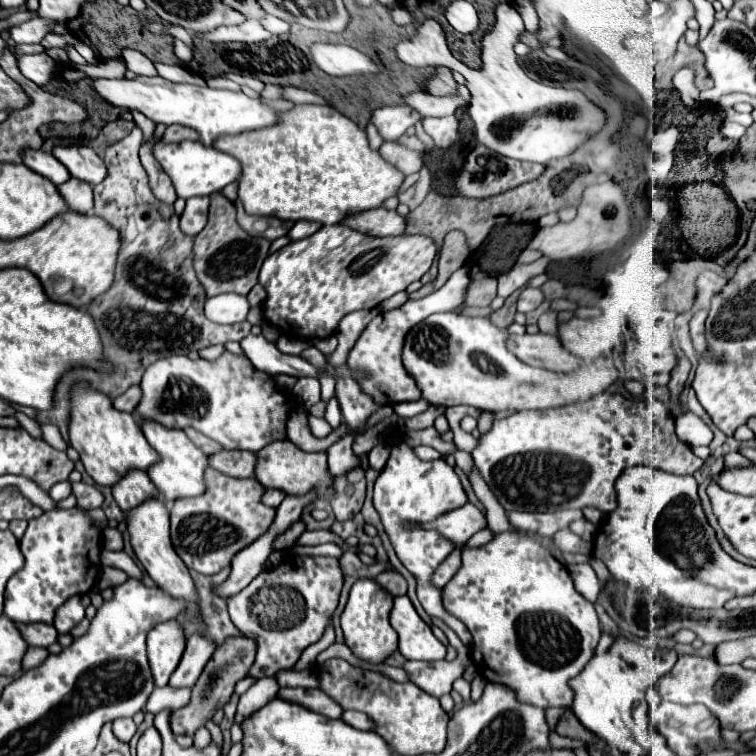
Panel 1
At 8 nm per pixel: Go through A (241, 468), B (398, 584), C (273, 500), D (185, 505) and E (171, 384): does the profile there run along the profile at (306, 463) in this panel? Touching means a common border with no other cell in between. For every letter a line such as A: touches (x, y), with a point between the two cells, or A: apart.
A: touches (255, 465)
B: apart
C: touches (277, 488)
D: touches (260, 482)
E: touches (271, 442)

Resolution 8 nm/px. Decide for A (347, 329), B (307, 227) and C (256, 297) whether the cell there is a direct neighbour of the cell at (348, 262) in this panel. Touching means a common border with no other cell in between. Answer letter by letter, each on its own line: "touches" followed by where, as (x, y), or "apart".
A: touches (351, 312)
B: touches (307, 236)
C: touches (265, 292)

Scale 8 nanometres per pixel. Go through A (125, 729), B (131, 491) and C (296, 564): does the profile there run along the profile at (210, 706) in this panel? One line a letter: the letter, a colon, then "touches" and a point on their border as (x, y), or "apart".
A: apart
B: apart
C: touches (255, 651)

